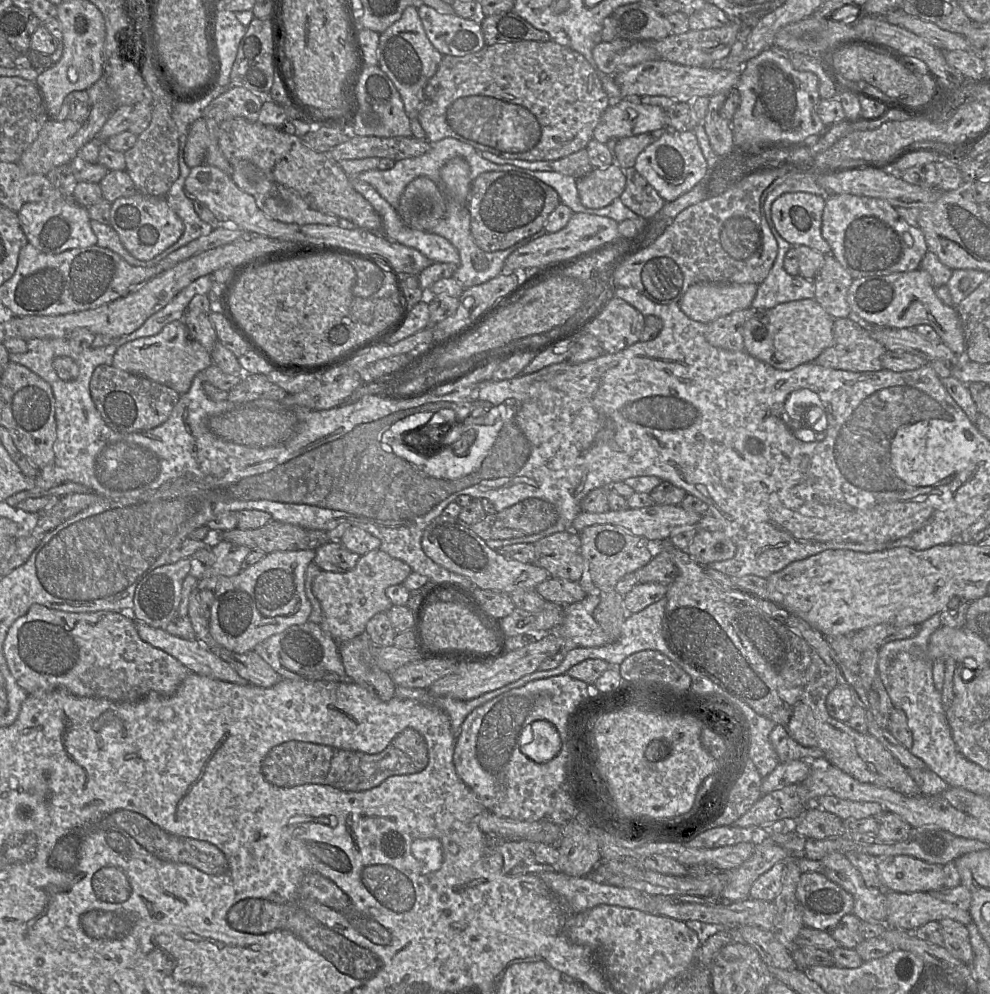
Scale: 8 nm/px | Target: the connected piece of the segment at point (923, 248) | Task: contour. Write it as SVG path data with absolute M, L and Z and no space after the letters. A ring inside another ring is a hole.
M829 195L823 210L821 231L831 247L831 254L853 279L916 270L928 251L922 230L910 226L895 207L879 198Z

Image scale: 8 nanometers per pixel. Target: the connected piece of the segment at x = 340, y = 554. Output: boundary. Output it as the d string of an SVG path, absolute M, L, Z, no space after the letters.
M328 542L315 550L314 563L322 571L346 573L351 571L360 555L349 551L341 542Z

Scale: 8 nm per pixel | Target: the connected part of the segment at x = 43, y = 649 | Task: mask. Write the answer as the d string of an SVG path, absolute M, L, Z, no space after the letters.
M33 604L8 630L3 653L15 682L28 695L62 690L78 697L135 702L150 695L174 695L192 673L173 656L142 640L136 621L129 615L117 612L72 613Z

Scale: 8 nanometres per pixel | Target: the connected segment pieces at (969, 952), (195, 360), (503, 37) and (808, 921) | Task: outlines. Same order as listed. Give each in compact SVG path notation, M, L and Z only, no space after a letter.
M945 918L940 921L943 933L943 945L955 958L963 963L971 964L974 953L967 926Z
M181 320L167 324L158 334L142 337L119 346L114 354L112 366L152 381L165 385L180 395L191 387L192 380L198 372L212 365L208 351L193 340Z
M513 11L480 18L480 25L487 45L524 40L547 42L551 39L547 32L533 27Z
M819 872L801 874L796 896L801 907L804 926L825 932L831 932L841 918L852 913L854 908L853 896Z

